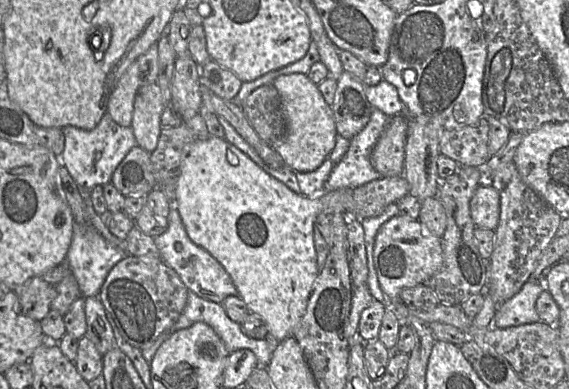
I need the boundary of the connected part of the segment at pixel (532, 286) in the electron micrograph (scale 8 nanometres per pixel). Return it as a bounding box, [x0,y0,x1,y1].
[493,278,545,328]

